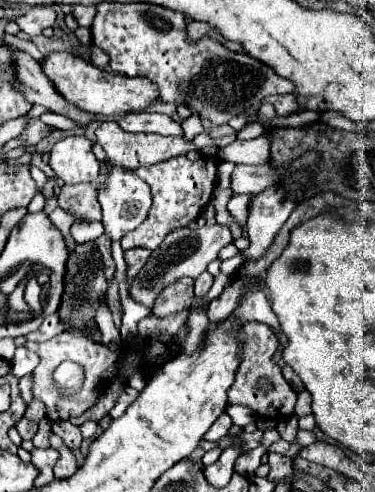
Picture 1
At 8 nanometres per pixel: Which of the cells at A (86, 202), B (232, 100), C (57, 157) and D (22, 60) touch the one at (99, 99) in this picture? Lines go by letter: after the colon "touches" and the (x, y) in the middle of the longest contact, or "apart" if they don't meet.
A: apart
B: touches (141, 77)
C: apart
D: touches (61, 94)

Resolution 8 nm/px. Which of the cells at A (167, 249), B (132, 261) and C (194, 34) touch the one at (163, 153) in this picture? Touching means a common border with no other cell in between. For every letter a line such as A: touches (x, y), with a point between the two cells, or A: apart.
A: apart
B: apart
C: apart

